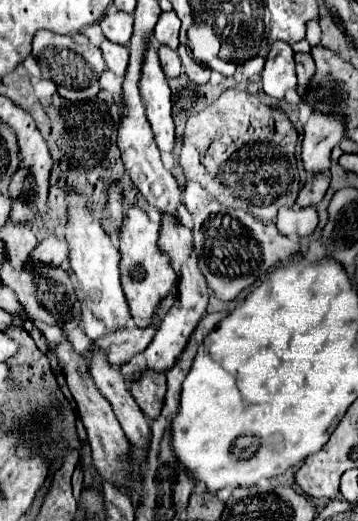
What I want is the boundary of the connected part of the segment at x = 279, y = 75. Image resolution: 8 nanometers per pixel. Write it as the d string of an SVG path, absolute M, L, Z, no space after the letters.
M274 42L266 66L262 72L262 86L268 96L282 100L288 90L294 90L298 84L294 70L294 52L286 42Z

